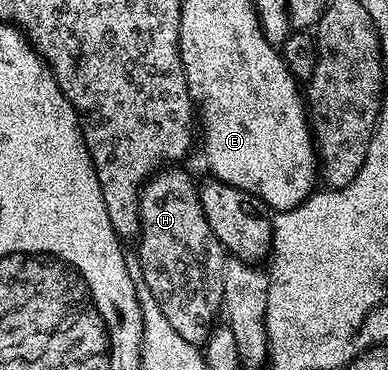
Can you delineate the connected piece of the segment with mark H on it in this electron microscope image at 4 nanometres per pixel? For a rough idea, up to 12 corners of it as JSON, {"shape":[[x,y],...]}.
{"shape":[[180,166],[140,190],[134,255],[197,346],[224,307],[224,247]]}

